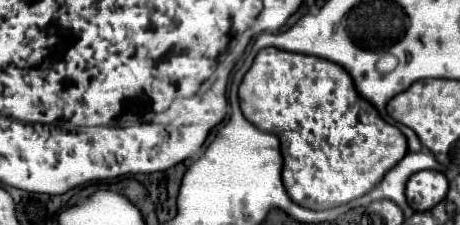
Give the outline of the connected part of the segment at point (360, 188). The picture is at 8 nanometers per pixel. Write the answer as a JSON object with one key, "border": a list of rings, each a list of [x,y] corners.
{"border":[[[277,47],[259,51],[239,85],[239,101],[245,119],[281,139],[285,159],[283,185],[289,197],[301,207],[329,209],[367,195],[407,153],[405,135],[395,125],[383,121],[377,109],[357,93],[353,79],[341,65],[321,57],[289,53]]]}

